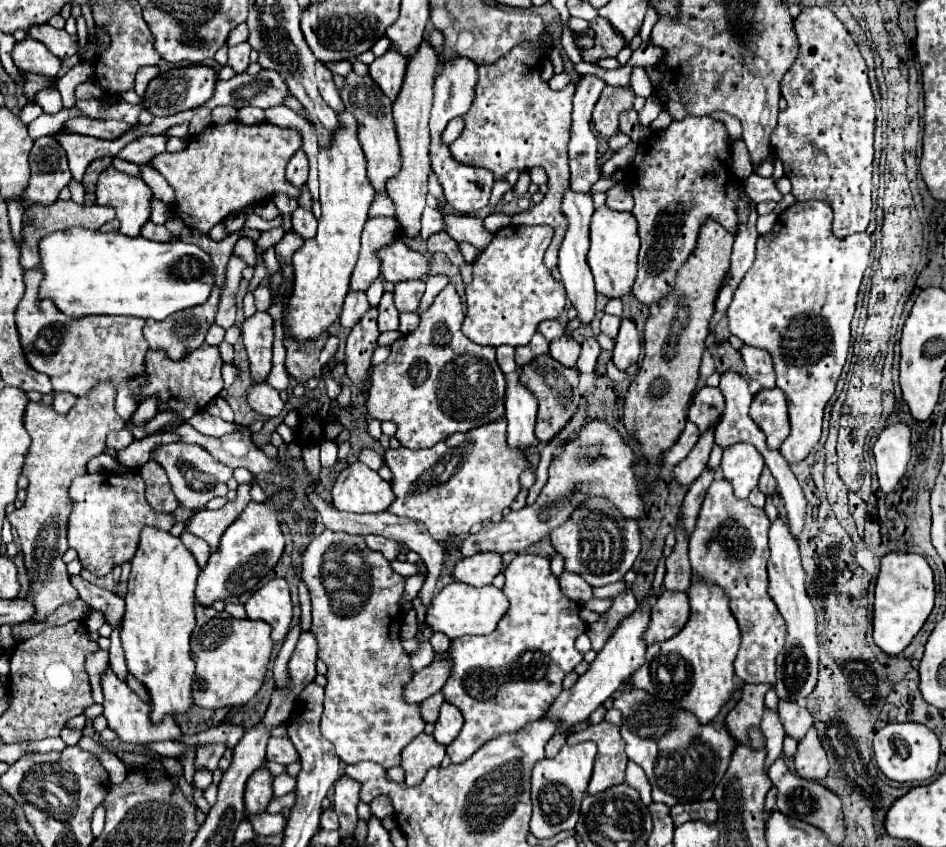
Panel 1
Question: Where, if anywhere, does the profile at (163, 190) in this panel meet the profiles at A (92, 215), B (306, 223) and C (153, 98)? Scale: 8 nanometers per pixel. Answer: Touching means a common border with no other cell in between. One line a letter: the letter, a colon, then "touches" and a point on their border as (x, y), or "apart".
A: apart
B: apart
C: apart

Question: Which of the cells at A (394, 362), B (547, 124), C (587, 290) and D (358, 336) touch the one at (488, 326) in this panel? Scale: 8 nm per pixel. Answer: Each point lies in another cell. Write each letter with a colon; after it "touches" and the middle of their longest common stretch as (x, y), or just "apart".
A: touches (470, 339)
B: touches (551, 240)
C: touches (565, 292)
D: apart

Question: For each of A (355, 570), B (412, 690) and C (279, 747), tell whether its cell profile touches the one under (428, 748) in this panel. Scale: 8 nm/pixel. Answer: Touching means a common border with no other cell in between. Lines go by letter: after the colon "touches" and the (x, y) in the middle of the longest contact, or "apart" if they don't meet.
A: touches (406, 746)
B: apart
C: apart

